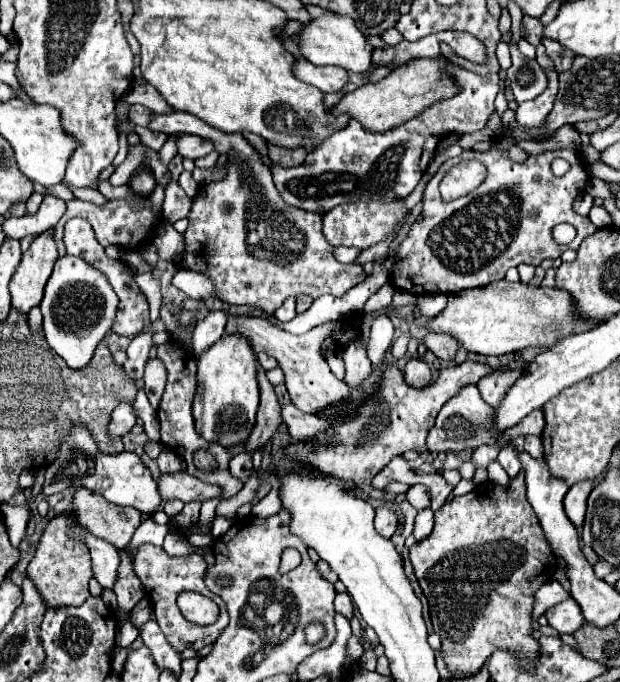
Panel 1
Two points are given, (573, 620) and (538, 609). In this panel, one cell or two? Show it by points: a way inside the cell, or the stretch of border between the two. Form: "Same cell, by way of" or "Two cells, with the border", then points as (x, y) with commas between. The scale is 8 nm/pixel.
Two cells, with the border (545, 615), (549, 608), (552, 608), (553, 606), (555, 606), (555, 604), (559, 604), (559, 602), (565, 601), (567, 600), (567, 598), (570, 597)

